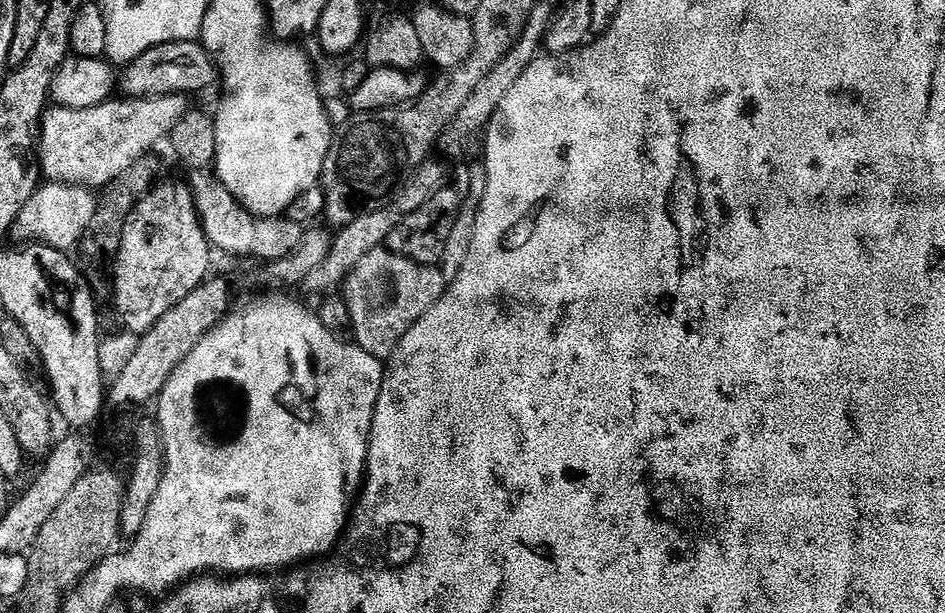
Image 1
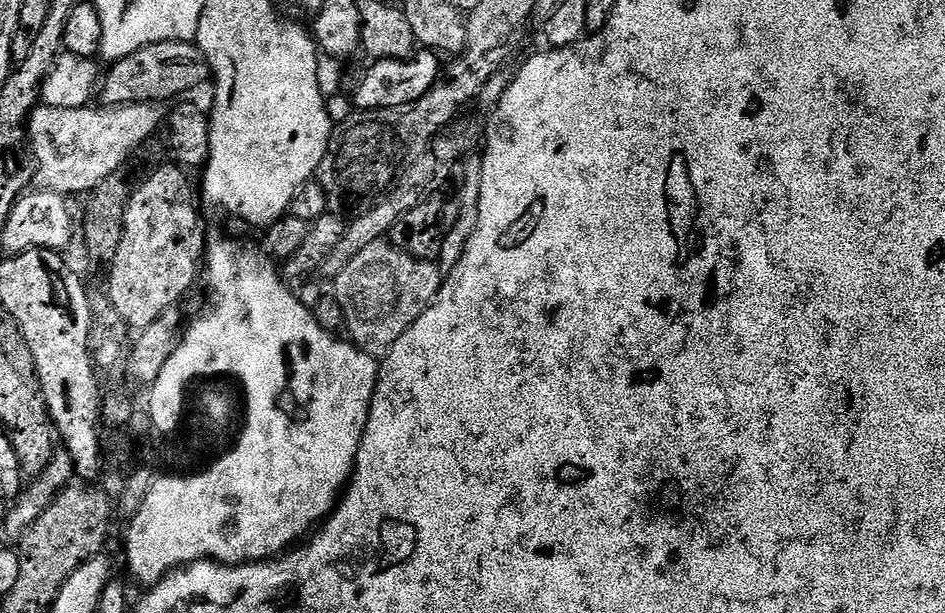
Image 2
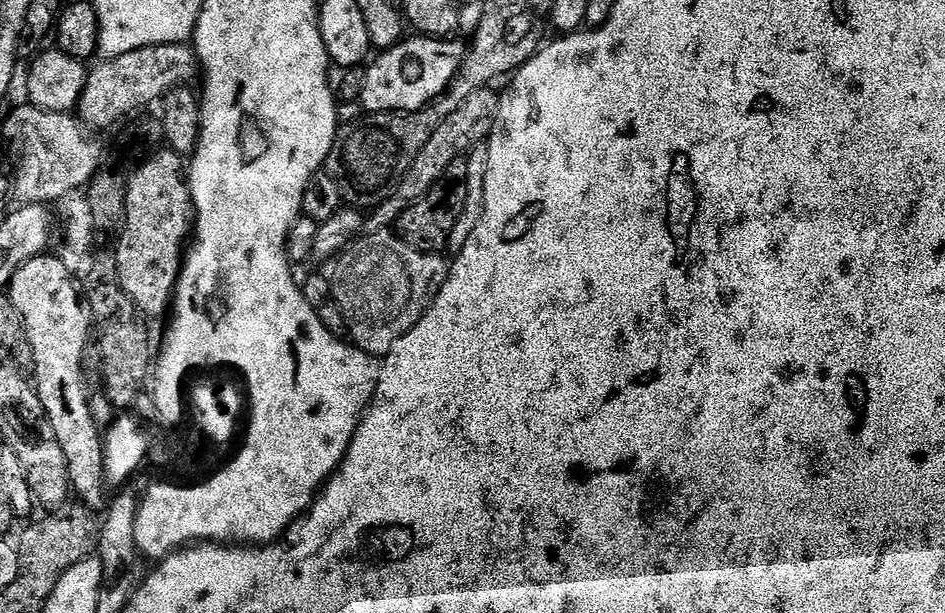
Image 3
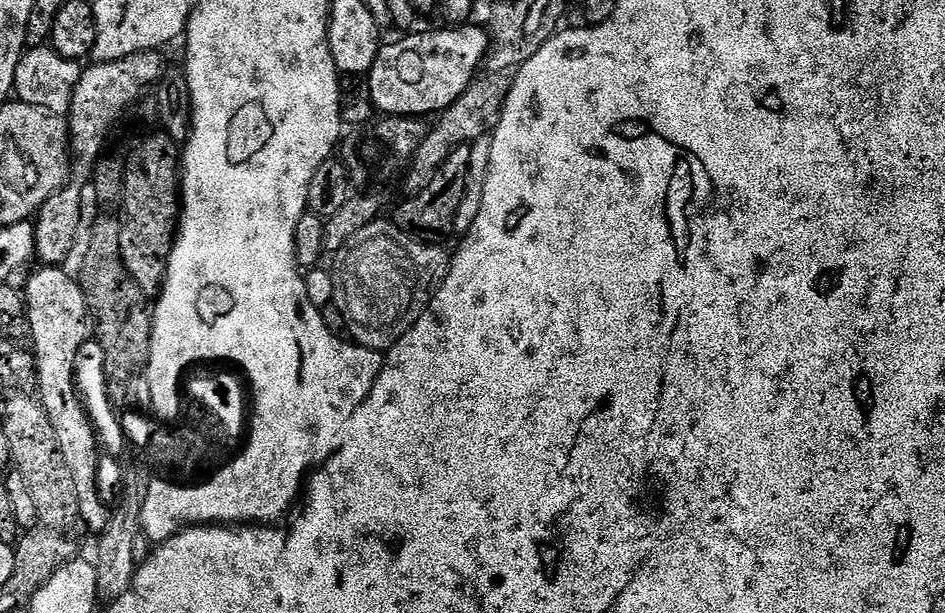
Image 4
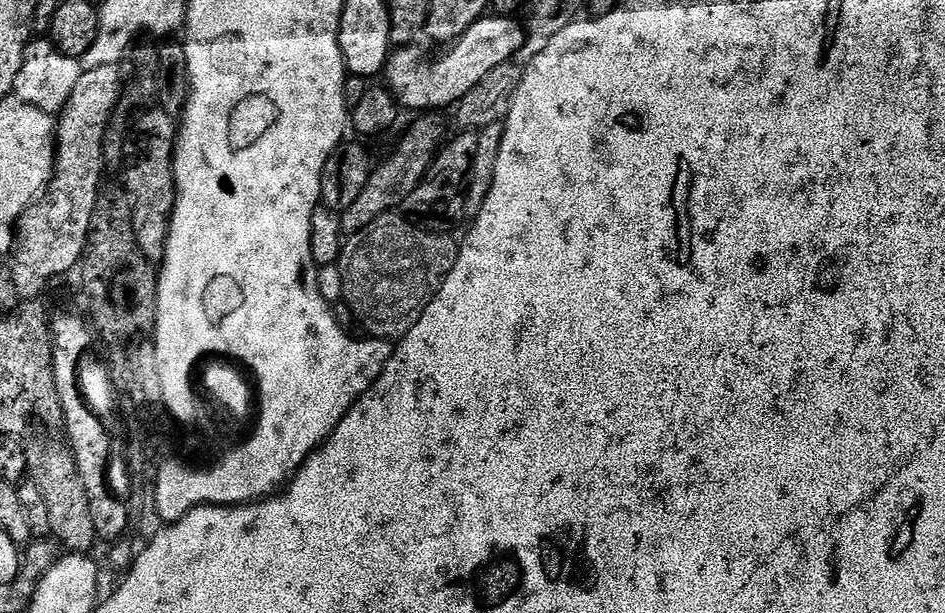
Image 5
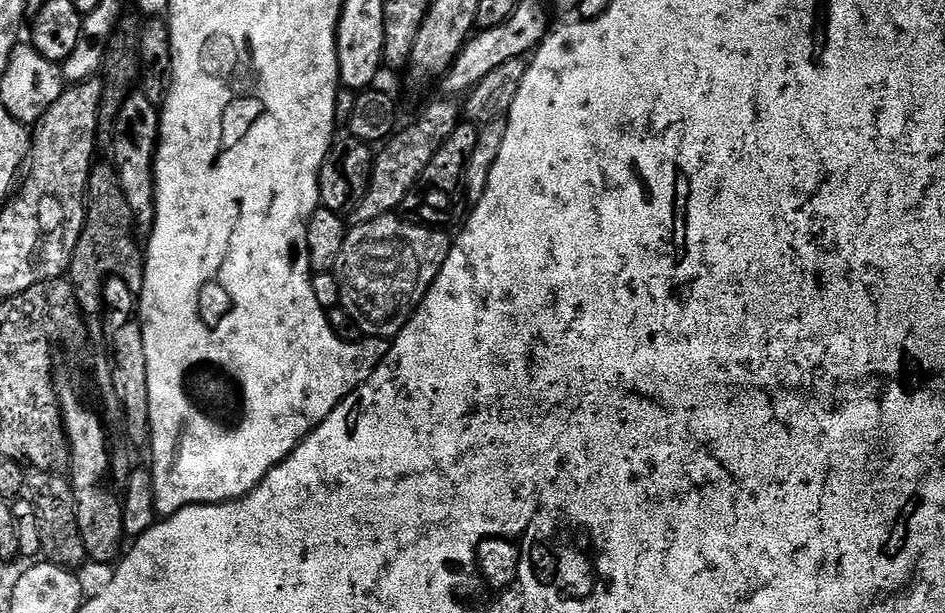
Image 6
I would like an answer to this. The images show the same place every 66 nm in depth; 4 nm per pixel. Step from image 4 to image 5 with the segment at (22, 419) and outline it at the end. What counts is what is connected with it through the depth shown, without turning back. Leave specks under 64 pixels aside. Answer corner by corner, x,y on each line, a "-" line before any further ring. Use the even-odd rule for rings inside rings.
38,442
30,448
28,446
25,453
27,475
39,489
43,509
46,508
46,520
53,533
50,534
57,541
62,540
69,551
87,553
90,542
94,542
97,537
90,523
87,494
78,478
72,451
62,444
58,446
52,442

